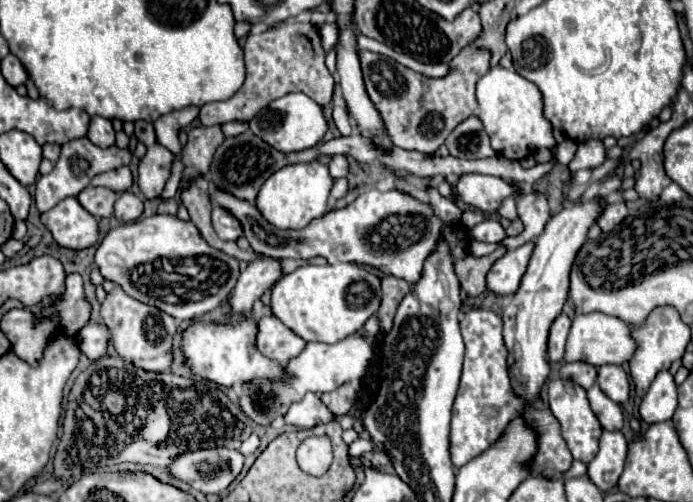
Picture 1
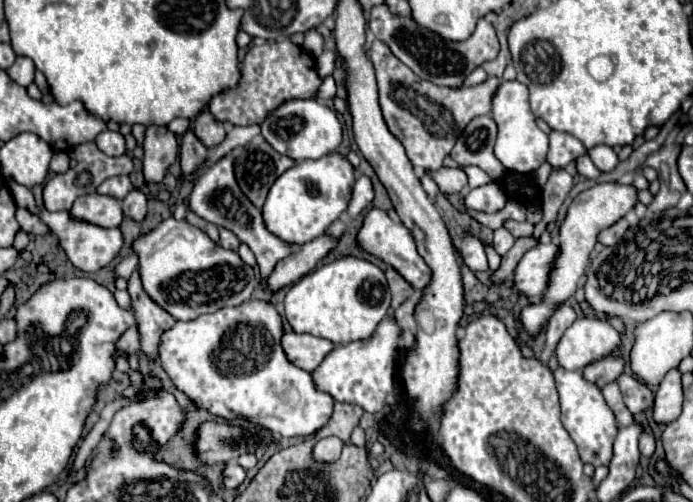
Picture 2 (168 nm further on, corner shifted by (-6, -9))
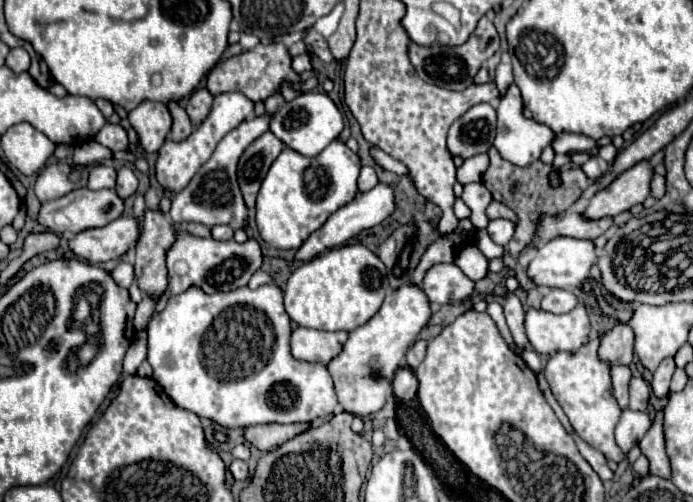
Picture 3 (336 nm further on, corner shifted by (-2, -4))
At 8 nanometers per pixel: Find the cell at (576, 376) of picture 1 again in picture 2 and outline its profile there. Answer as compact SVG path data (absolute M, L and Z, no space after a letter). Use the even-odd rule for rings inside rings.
M610 355L610 357L602 357L602 361L594 361L586 365L582 373L588 381L596 383L602 389L606 383L616 381L624 373L624 367L626 367L626 361L622 357Z

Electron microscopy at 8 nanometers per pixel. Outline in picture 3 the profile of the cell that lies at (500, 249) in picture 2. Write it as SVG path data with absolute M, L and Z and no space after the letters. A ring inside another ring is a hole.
M490 220L488 226L486 226L490 238L500 244L500 246L506 246L514 234L514 224L510 224L510 220Z

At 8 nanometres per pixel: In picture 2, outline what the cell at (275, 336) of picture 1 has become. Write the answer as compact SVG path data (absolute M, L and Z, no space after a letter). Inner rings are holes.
M290 331L290 333L284 333L282 347L284 347L288 359L296 367L312 373L336 345L322 337Z

